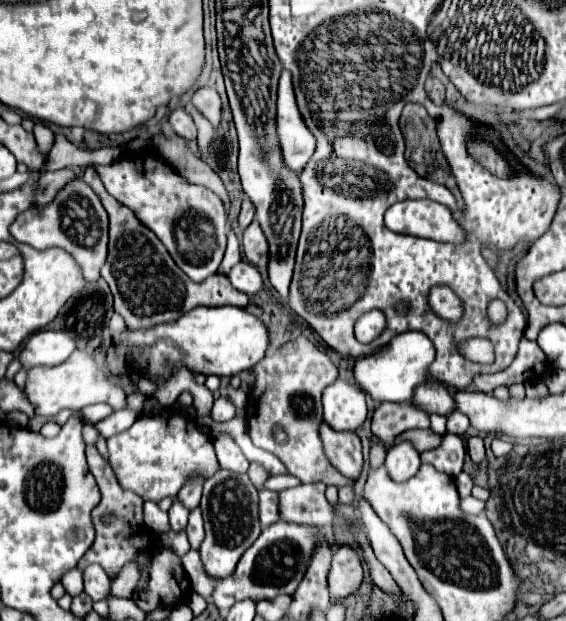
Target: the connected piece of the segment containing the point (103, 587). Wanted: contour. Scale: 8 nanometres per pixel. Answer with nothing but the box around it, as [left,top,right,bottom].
[84,565,110,601]

